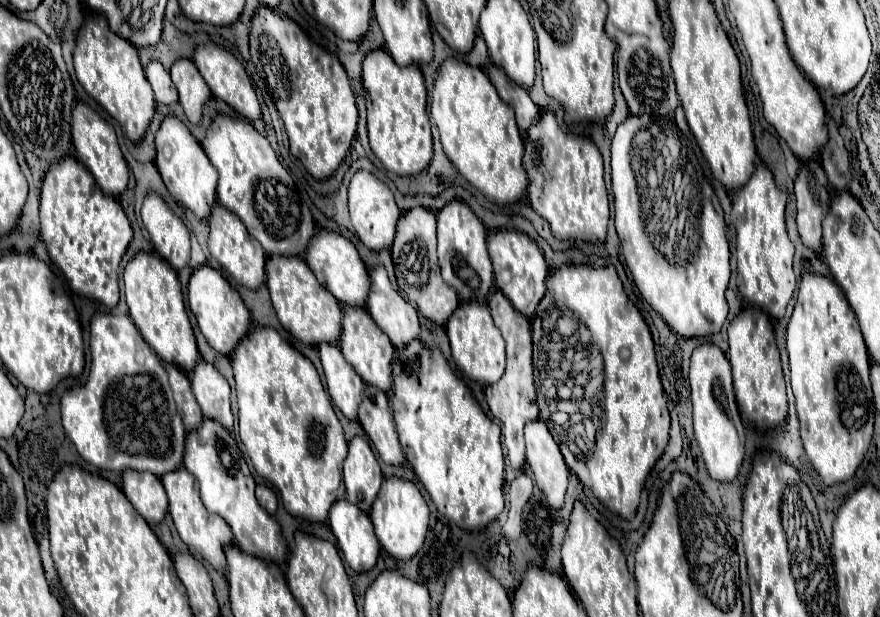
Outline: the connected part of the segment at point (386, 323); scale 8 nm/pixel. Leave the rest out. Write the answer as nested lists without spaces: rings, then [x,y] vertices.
[[[377,266],[371,274],[371,292],[367,298],[367,312],[375,324],[391,338],[393,346],[401,348],[419,336],[417,310],[401,298],[393,288],[385,266]]]

